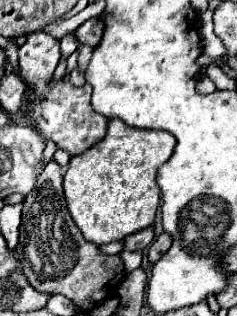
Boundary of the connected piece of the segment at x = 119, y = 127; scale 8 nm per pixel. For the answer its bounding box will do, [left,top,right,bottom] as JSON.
[64,119,174,245]

